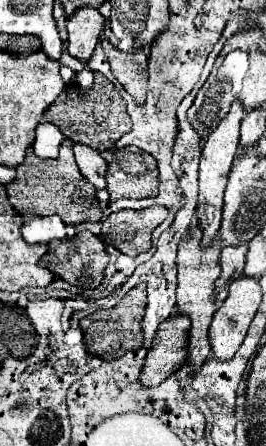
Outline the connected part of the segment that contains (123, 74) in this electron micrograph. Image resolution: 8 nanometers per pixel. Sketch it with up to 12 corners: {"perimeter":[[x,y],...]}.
{"perimeter":[[107,39],[115,79],[137,103],[147,93],[147,53],[119,51]]}

